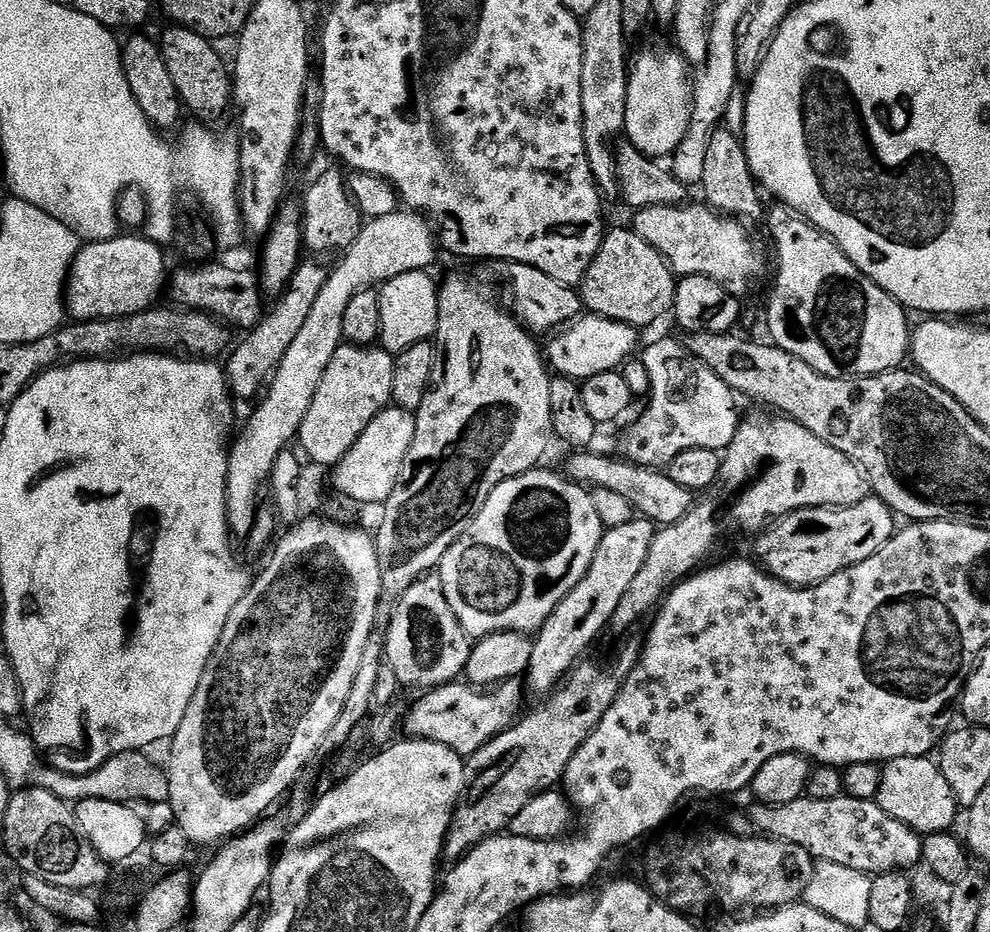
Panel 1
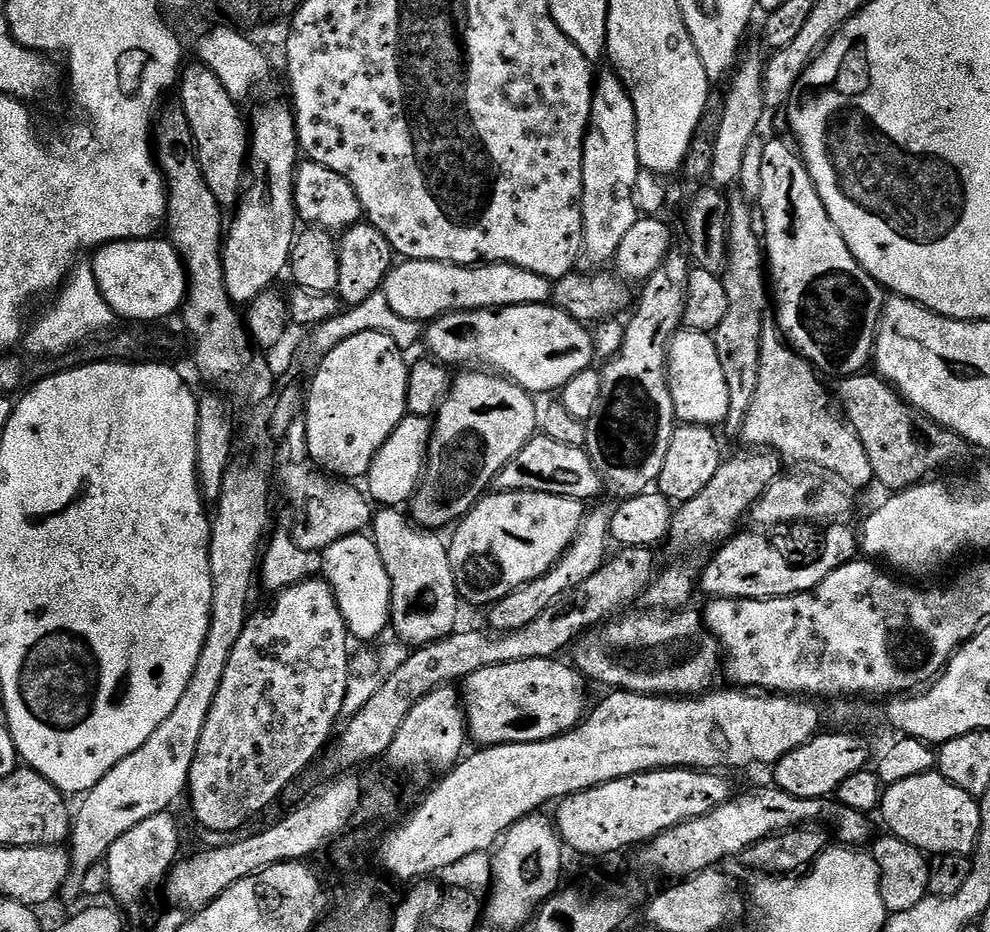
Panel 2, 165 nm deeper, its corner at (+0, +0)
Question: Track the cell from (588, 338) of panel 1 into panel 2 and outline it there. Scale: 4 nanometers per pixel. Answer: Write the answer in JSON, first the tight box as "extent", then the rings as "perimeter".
{"extent":[422,303,597,394],"perimeter":[[[551,303],[523,304],[483,312],[447,312],[445,316],[439,316],[427,325],[422,340],[425,345],[428,343],[428,348],[432,351],[429,353],[445,366],[483,366],[533,394],[559,393],[566,386],[566,382],[570,382],[570,378],[582,374],[582,370],[593,367],[597,359],[593,333],[584,328],[587,327],[581,321],[575,320],[564,309]]]}

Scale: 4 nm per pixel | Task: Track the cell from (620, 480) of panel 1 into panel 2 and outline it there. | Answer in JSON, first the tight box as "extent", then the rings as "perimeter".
{"extent":[494,434,602,502],"perimeter":[[[537,434],[502,466],[494,488],[496,492],[541,492],[589,502],[602,489],[602,477],[596,470],[596,461],[583,448],[566,446],[566,442],[554,442],[554,438]]]}

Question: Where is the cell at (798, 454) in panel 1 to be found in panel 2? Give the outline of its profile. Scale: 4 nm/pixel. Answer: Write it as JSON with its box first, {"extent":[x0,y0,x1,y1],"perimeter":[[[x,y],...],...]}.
{"extent":[742,319,874,489],"perimeter":[[[766,319],[761,332],[758,386],[753,401],[750,402],[749,412],[745,416],[742,431],[742,438],[748,443],[745,445],[763,446],[765,449],[777,452],[785,461],[793,460],[796,466],[811,466],[813,469],[823,470],[839,478],[849,489],[864,488],[868,483],[871,485],[874,473],[870,466],[870,458],[866,454],[866,446],[862,446],[858,434],[848,423],[828,409],[828,392],[820,379],[822,379],[821,373],[813,368],[810,361],[804,359],[795,348],[786,343],[775,319]]]}

